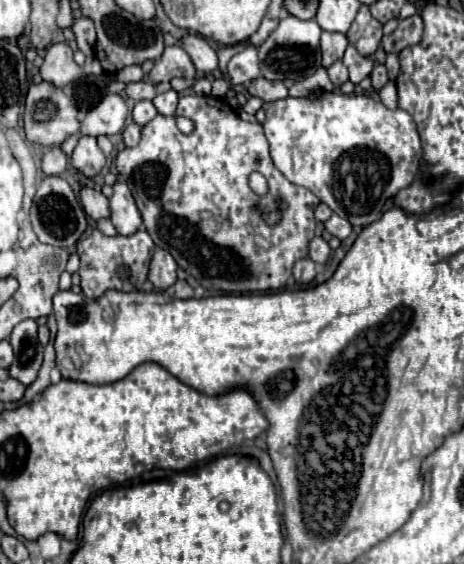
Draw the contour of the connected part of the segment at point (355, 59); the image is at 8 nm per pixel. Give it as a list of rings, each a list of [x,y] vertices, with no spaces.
[[[348,45],[344,57],[342,57],[342,63],[348,67],[350,71],[350,81],[352,83],[360,83],[364,77],[370,75],[374,63],[370,57],[362,57],[352,45]]]

